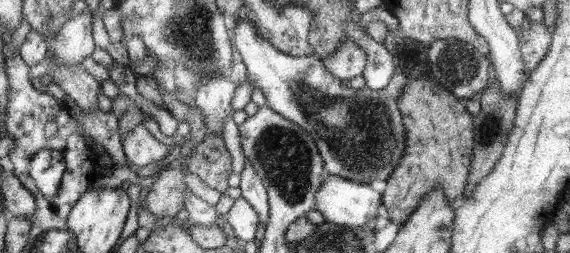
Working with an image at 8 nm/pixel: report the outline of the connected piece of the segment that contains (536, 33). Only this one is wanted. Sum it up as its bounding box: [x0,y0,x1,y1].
[520,20,554,71]

